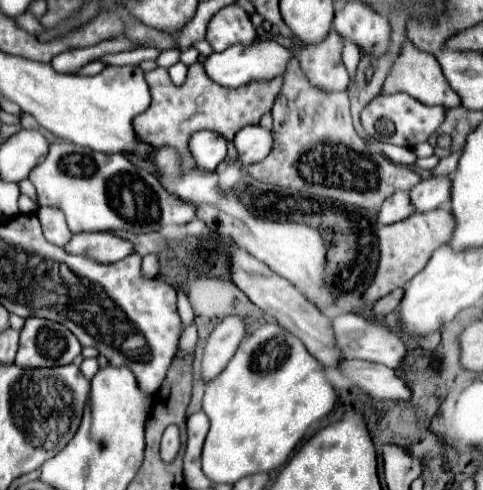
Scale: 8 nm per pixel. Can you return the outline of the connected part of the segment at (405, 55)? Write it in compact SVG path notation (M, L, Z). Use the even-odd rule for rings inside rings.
M406 42L402 46L402 52L400 52L398 60L394 62L392 72L388 74L386 84L382 86L382 94L394 94L394 92L406 92L428 106L444 106L444 108L460 106L460 96L456 96L456 92L448 86L436 56L418 50L412 42Z

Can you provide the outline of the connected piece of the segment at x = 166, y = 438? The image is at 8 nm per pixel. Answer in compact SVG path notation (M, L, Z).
M168 426L162 434L160 443L160 454L164 460L174 460L174 456L178 454L180 448L180 434L176 426Z

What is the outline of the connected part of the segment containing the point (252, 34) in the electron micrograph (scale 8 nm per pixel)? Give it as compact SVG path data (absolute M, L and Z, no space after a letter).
M236 4L224 6L208 24L206 40L214 52L222 52L236 42L250 44L256 38L256 28L250 22L250 16Z

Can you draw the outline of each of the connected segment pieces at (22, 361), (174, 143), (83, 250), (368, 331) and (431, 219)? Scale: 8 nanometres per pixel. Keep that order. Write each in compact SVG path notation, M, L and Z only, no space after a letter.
M28 318L20 332L20 348L14 364L20 368L66 366L80 352L80 342L62 324L44 318Z
M194 62L188 66L188 78L182 86L174 86L166 68L154 68L146 74L146 82L150 86L152 104L146 112L136 116L132 120L134 132L138 140L152 148L170 146L180 154L180 166L182 170L192 168L192 158L188 152L188 136L196 130L212 130L224 136L226 140L232 140L238 130L250 124L258 124L258 120L272 110L272 104L276 96L282 90L282 78L268 80L264 84L248 84L240 88L226 88L220 84L214 84L204 66L200 62Z
M82 232L74 234L72 240L64 246L64 250L68 254L82 254L90 256L100 264L108 264L132 254L132 244L112 232Z
M340 314L332 318L332 328L336 336L336 346L340 348L340 354L348 360L358 358L358 360L368 360L368 362L380 362L388 368L398 368L406 354L406 346L402 344L402 340L376 320L362 318L358 314Z
M436 208L426 214L412 214L406 220L400 220L396 224L380 226L376 230L380 260L378 260L378 268L372 284L362 292L362 302L370 306L376 300L390 294L392 290L402 288L408 280L412 280L412 276L416 276L416 272L424 268L432 252L448 242L448 236L452 236L452 228L454 228L454 216L450 216L450 210L444 210L444 208Z

